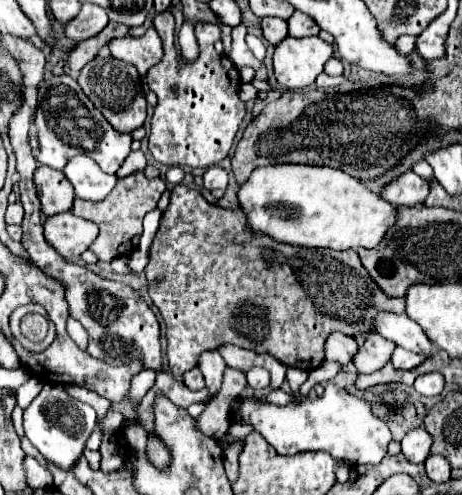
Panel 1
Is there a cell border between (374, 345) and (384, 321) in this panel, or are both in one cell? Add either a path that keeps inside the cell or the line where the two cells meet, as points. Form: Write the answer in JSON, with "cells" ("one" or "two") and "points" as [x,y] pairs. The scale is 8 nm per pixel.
{"cells":"two","points":[[374,331],[374,333],[377,333],[379,336],[382,336],[387,340],[393,341],[396,344],[396,347]]}

